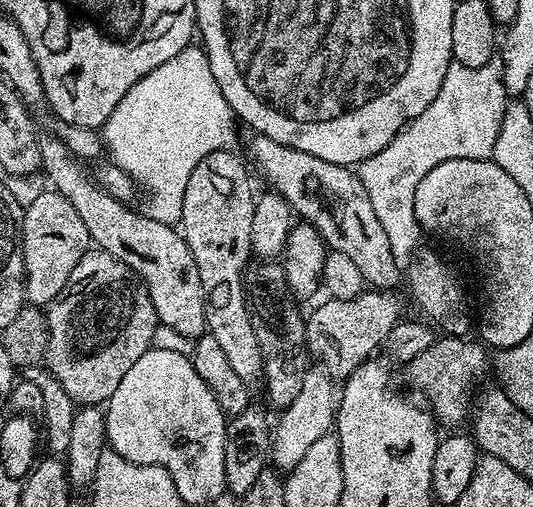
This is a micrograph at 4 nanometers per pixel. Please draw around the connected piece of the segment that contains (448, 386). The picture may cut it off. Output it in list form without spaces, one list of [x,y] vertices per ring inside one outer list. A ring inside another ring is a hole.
[[[443,334],[433,341],[431,348],[407,362],[405,364],[405,370],[407,370],[408,382],[424,396],[422,399],[429,405],[429,411],[431,415],[435,417],[436,421],[438,421],[442,427],[444,424],[447,430],[455,430],[458,429],[455,427],[457,427],[462,420],[464,423],[464,421],[468,419],[469,409],[473,404],[473,397],[476,395],[480,385],[484,383],[484,381],[482,382],[483,375],[489,372],[489,352],[478,339]]]

